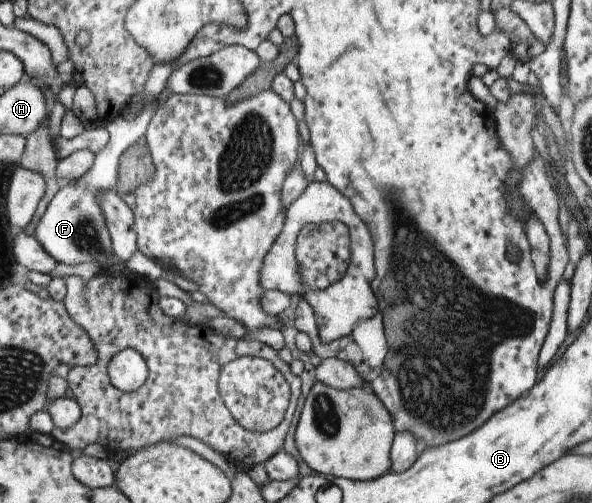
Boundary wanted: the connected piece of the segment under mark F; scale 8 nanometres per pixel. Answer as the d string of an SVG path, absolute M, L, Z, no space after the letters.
M157 96L150 105L146 105L142 109L134 121L129 122L118 116L114 121L106 124L108 143L104 145L103 149L94 153L90 169L84 175L80 175L78 179L67 184L63 183L56 191L46 210L42 213L42 217L38 219L38 223L34 223L34 231L32 231L32 237L38 241L42 250L46 251L46 255L50 255L52 261L68 266L82 263L96 263L99 266L104 265L110 255L114 255L110 235L108 235L96 195L100 195L100 191L104 193L104 191L110 191L115 187L120 155L132 143L143 138L148 123L160 104Z

